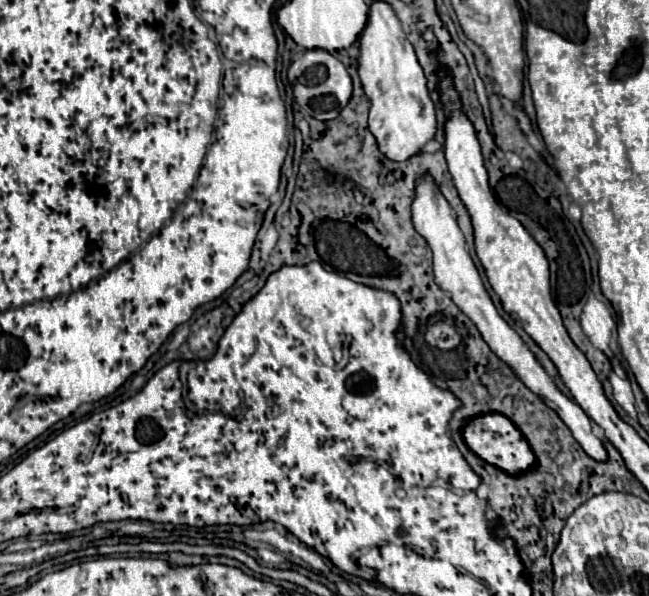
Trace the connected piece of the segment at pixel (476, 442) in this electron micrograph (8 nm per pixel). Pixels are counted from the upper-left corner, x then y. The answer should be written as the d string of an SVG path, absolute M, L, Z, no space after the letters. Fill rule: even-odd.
M484 413L468 421L468 425L462 427L462 437L466 445L486 463L506 471L506 473L522 473L526 467L534 465L534 453L526 445L524 435L518 429L510 429L510 419L506 419L500 413Z

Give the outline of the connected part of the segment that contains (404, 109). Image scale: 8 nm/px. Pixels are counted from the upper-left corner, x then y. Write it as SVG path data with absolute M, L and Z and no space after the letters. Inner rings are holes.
M374 1L370 7L370 17L360 37L358 75L370 101L368 129L376 137L380 153L398 163L420 155L424 145L436 137L436 111L426 85L426 75L414 55L414 49L392 7L384 1Z

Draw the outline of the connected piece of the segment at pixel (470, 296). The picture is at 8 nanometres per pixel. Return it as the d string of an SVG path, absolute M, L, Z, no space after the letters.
M422 177L418 181L418 187L416 187L416 199L414 199L414 205L412 205L412 219L414 219L414 227L416 231L428 241L430 249L432 249L432 255L434 255L434 277L436 277L436 285L450 295L450 299L474 321L474 325L478 327L482 339L488 343L488 347L498 355L500 361L504 361L512 373L532 391L536 393L550 409L554 409L560 419L570 427L574 439L582 445L582 449L602 461L606 459L606 451L604 451L604 445L598 437L592 435L592 429L590 429L590 419L588 415L580 409L580 405L576 401L570 401L554 383L554 379L546 373L546 369L540 365L540 361L536 359L536 355L526 347L526 343L522 341L520 335L512 335L516 333L502 317L500 313L496 311L490 295L486 293L484 289L484 283L478 275L478 269L466 249L466 241L464 241L464 235L456 223L456 217L454 217L454 211L450 209L450 205L446 203L446 199L442 197L442 193L438 191L438 187L434 187L434 179L430 177Z

